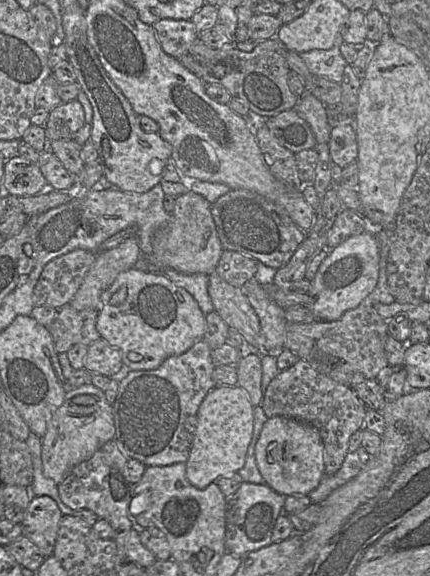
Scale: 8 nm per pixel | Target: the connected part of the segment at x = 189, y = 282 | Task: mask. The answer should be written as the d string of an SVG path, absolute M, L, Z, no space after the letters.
M174 269L161 270L175 285L187 290L197 301L204 315L214 311L214 305L208 293L209 275L184 274Z

